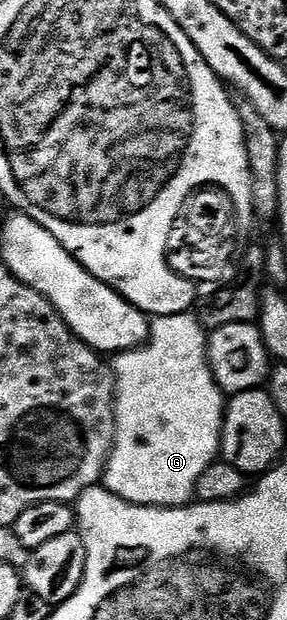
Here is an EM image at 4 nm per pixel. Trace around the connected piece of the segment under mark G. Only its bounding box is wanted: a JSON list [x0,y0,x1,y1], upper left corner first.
[103,313,226,507]

